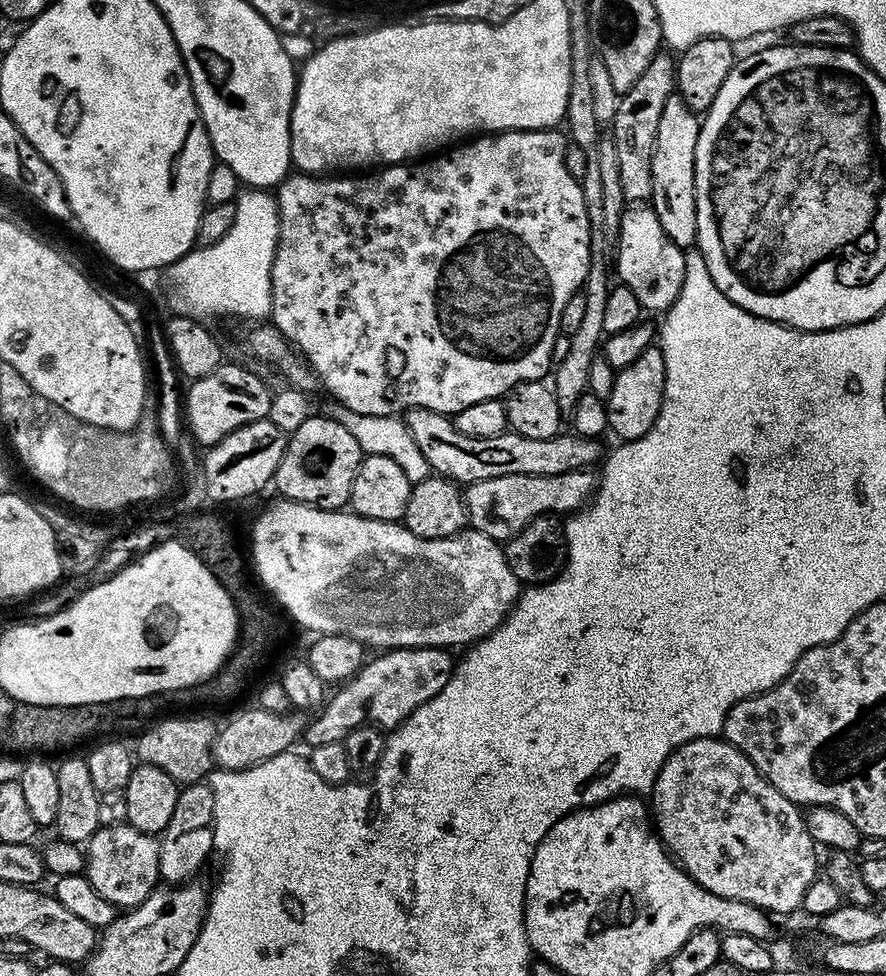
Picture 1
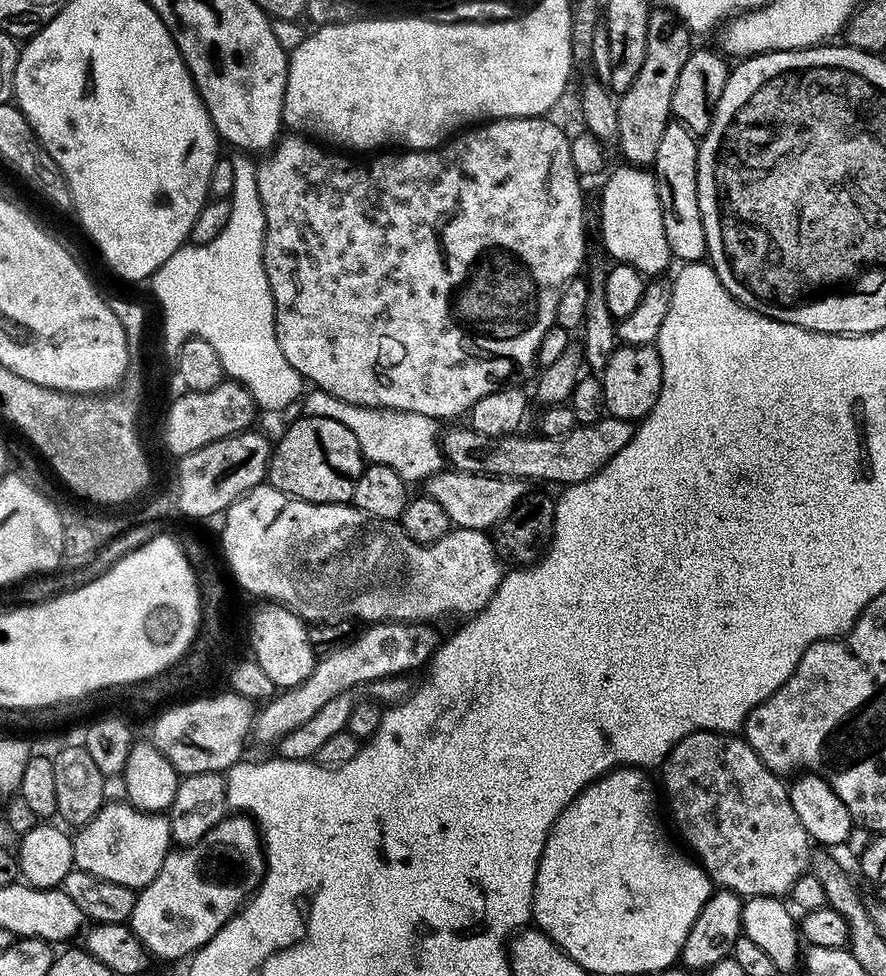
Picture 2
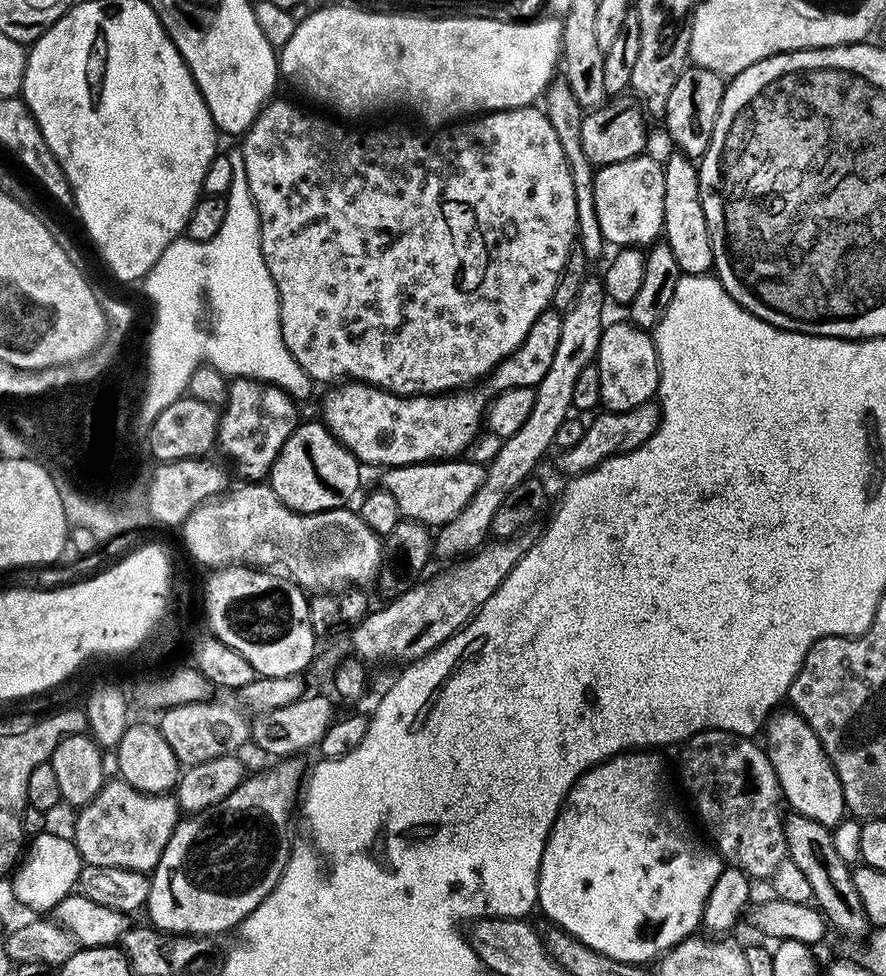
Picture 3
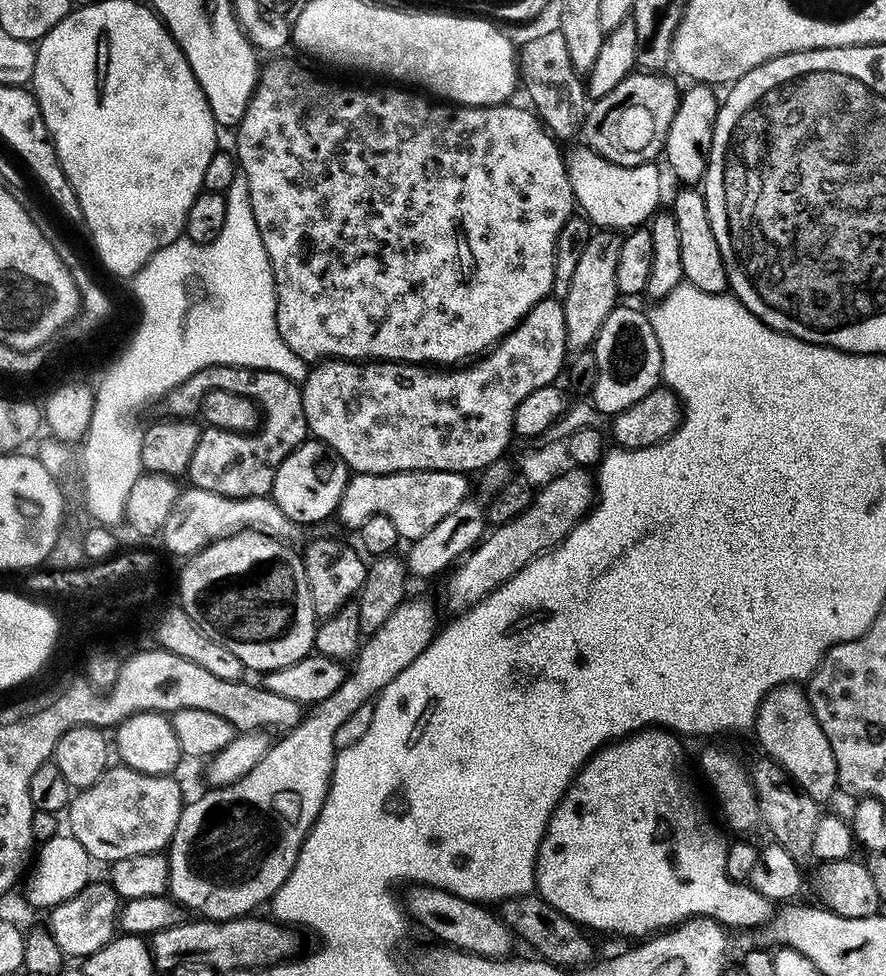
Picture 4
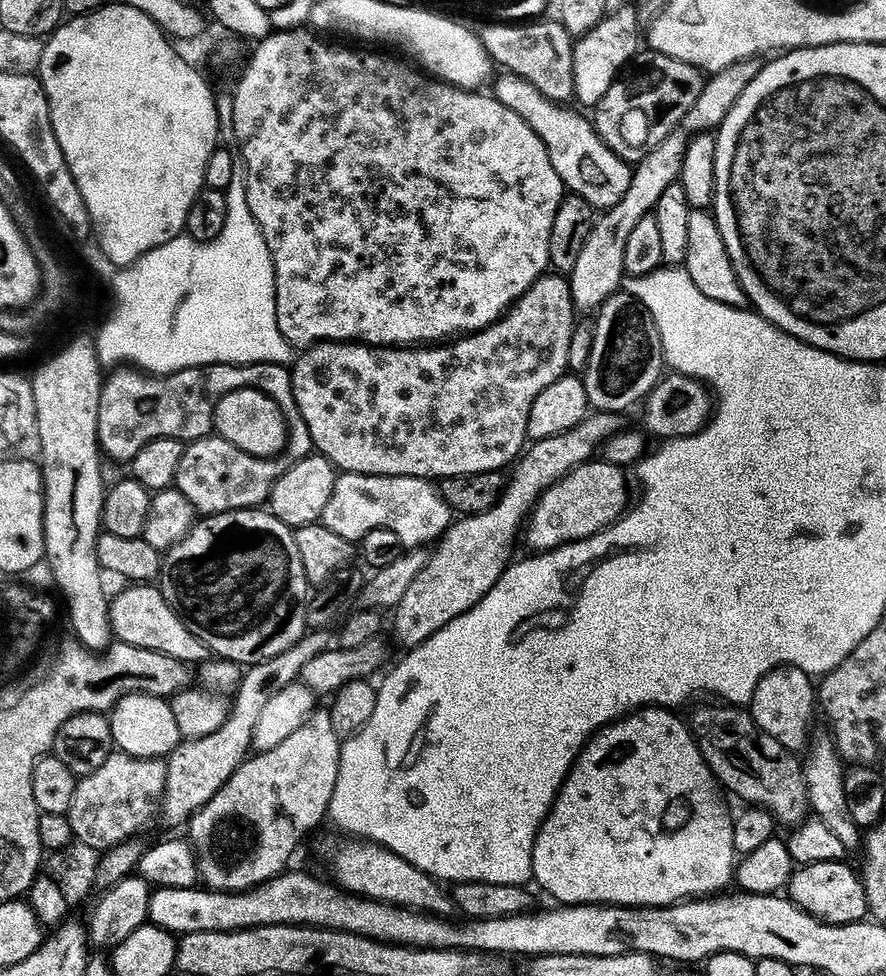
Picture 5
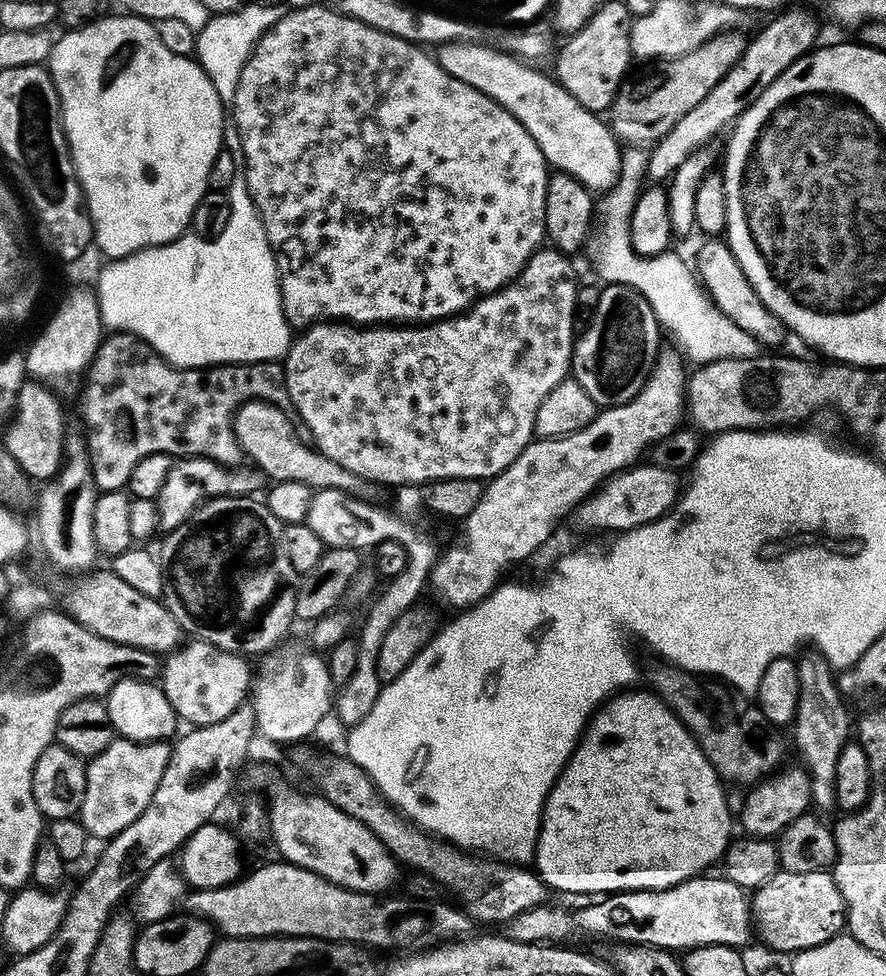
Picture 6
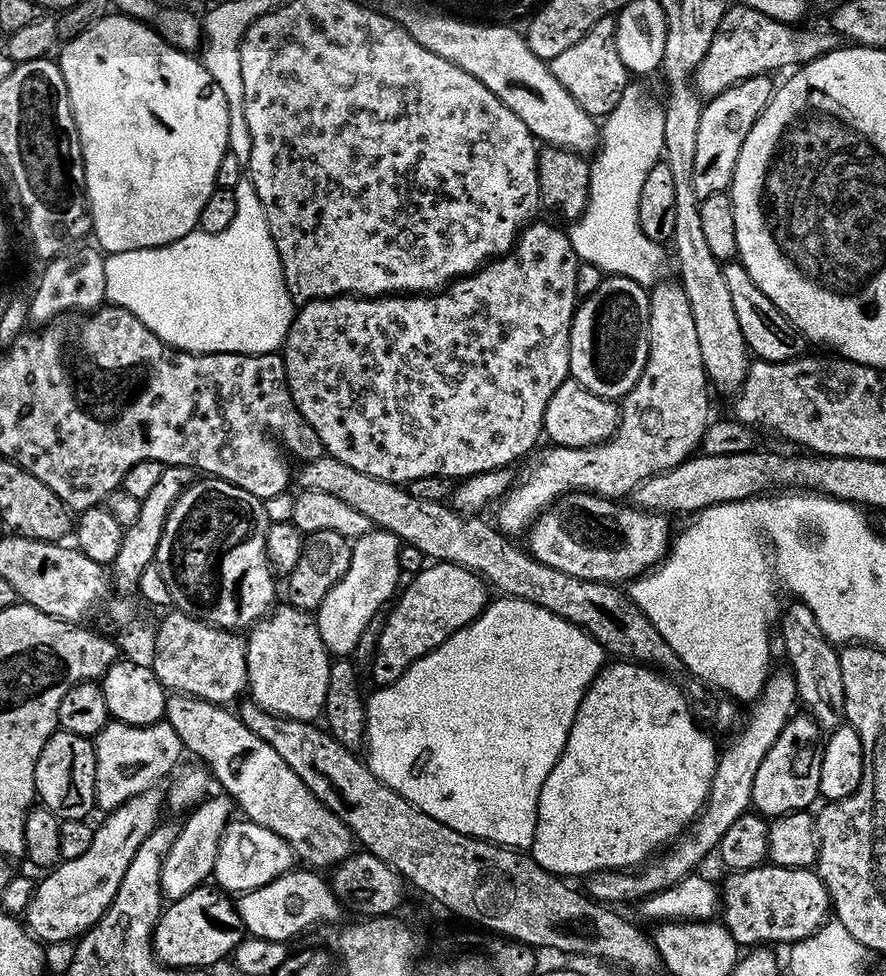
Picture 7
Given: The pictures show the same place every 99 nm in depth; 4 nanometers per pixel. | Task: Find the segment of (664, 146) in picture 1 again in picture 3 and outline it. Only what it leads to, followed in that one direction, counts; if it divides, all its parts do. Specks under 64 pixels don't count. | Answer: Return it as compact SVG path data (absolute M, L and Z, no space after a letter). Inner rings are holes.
M673 151L669 160L663 161L664 185L664 230L663 239L678 261L681 273L686 276L702 276L714 268L714 250L710 242L710 230L706 226L706 214L700 197L700 169L697 161Z

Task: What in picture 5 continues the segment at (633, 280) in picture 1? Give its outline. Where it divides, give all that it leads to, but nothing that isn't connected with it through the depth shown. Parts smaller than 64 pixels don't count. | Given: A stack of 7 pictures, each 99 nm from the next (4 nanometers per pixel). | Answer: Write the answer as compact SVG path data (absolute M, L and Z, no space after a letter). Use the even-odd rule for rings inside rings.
M505 71L500 75L502 76L495 77L496 99L502 102L502 106L510 106L510 110L514 110L514 114L518 114L518 118L522 118L522 122L526 122L526 126L530 126L530 130L534 130L538 138L542 138L546 154L550 154L550 162L554 162L554 170L558 170L558 178L562 178L565 189L580 196L593 209L603 210L614 206L630 186L632 168L629 161L614 154L614 150L610 150L610 146L602 142L602 138L592 127L591 119L575 112L580 110L551 101L540 94L530 82L513 72Z

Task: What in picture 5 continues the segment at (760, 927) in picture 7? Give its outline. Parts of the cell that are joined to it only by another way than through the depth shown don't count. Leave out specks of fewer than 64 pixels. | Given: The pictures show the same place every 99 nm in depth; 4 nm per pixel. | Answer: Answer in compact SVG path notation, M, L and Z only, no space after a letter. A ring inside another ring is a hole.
M844 860L797 867L788 880L787 899L827 924L855 924L869 915L864 881Z

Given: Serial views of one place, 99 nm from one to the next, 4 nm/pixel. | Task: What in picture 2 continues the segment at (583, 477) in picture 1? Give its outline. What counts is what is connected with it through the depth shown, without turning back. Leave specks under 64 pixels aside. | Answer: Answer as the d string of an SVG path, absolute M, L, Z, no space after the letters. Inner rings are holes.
M443 470L426 481L426 494L446 510L449 521L458 528L491 530L499 520L505 520L526 495L523 480L503 476L484 476L481 472Z

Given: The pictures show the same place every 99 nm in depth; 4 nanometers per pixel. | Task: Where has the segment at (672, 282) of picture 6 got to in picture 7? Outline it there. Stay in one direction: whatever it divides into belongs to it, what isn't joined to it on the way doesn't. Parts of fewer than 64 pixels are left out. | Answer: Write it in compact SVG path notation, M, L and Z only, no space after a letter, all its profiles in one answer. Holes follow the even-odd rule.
M630 82L614 110L603 117L598 128L598 147L590 164L590 190L588 205L579 220L571 225L568 237L574 246L577 261L593 264L598 271L610 276L625 276L645 286L652 286L661 279L661 245L653 243L638 226L638 194L642 194L642 182L655 164L661 163L664 156L664 110L659 103L652 101L652 96L636 82Z

